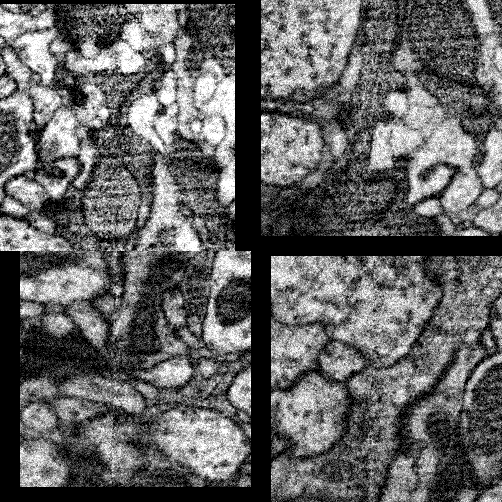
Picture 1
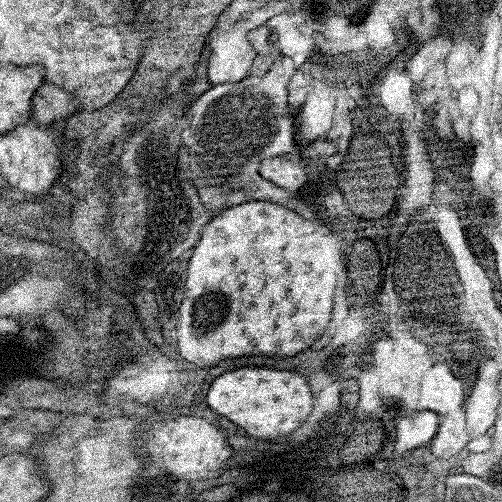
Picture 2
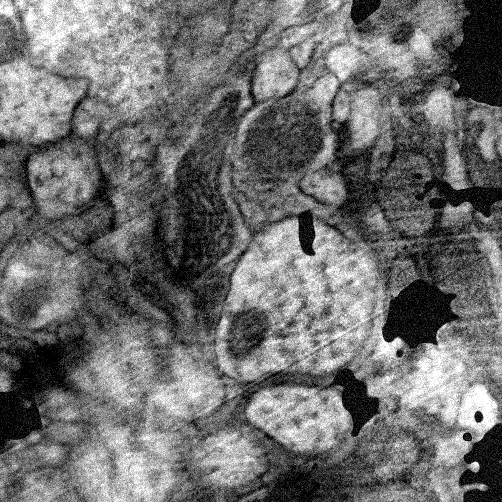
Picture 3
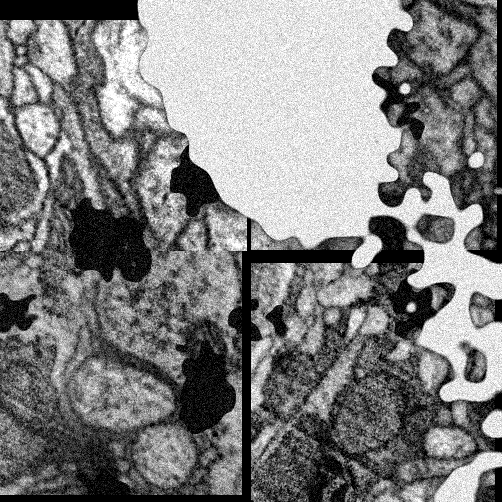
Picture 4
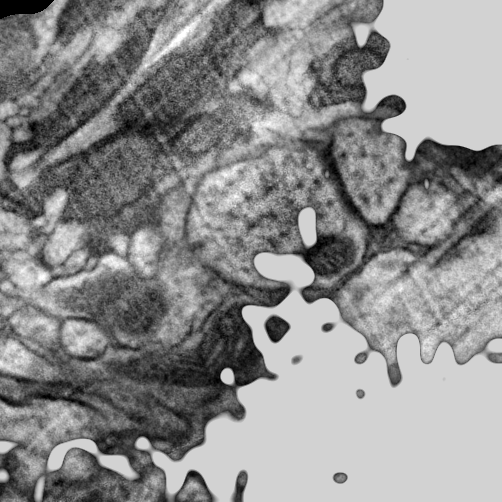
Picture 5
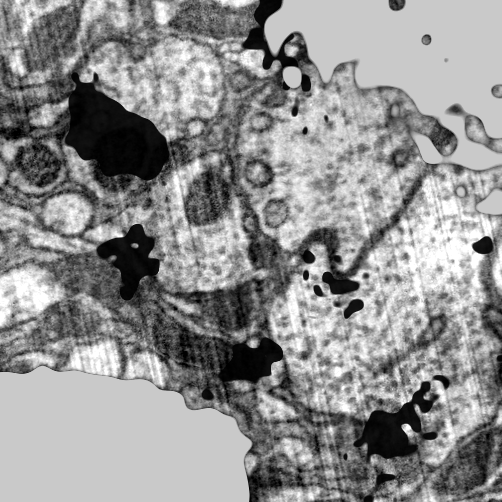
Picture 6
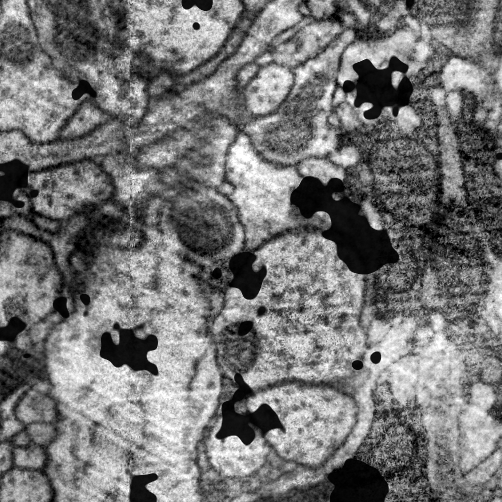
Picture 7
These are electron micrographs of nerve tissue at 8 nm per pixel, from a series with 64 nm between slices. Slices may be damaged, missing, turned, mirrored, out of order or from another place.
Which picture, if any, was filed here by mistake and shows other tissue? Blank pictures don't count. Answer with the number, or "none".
6

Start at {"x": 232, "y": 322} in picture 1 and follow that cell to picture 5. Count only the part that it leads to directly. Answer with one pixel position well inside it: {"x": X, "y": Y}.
{"x": 280, "y": 219}

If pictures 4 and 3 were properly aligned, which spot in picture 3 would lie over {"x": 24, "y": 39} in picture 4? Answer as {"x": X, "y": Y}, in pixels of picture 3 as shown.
{"x": 321, "y": 5}

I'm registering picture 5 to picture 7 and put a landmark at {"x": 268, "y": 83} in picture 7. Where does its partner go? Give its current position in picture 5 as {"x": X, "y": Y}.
{"x": 83, "y": 341}

